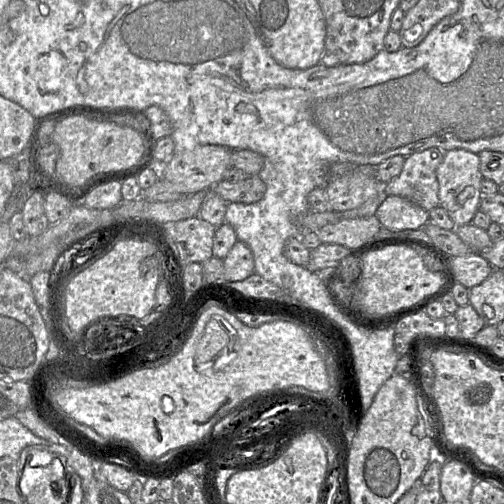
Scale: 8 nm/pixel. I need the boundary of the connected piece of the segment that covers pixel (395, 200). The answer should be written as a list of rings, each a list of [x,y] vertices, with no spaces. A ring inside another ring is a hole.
[[[386,196],[375,216],[389,231],[416,230],[429,222],[429,211],[399,196]]]

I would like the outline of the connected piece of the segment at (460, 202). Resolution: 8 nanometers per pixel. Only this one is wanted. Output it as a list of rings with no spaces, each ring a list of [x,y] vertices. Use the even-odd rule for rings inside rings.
[[[464,149],[449,150],[436,170],[439,206],[446,210],[456,226],[471,223],[480,208],[480,185],[483,180],[478,154]]]

